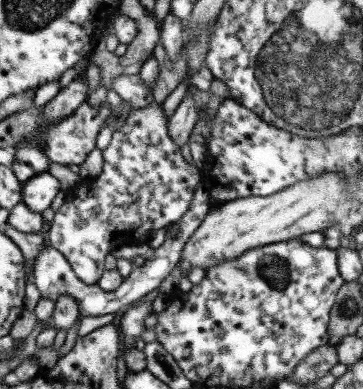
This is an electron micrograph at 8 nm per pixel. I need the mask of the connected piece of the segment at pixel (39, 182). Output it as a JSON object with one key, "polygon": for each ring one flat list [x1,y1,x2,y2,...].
{"polygon":[[41,172,22,184,22,204,41,214,51,206,60,192,60,182,49,172]]}

